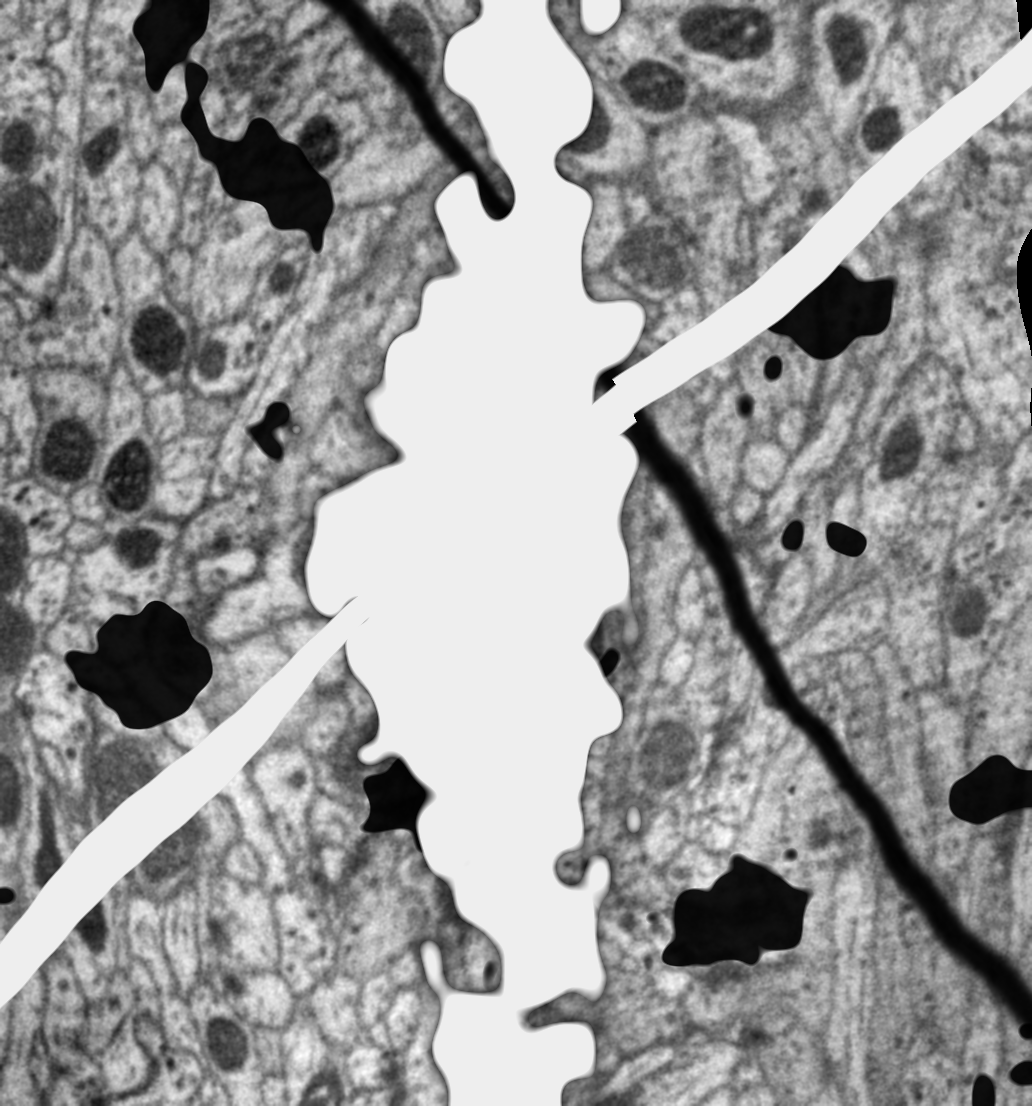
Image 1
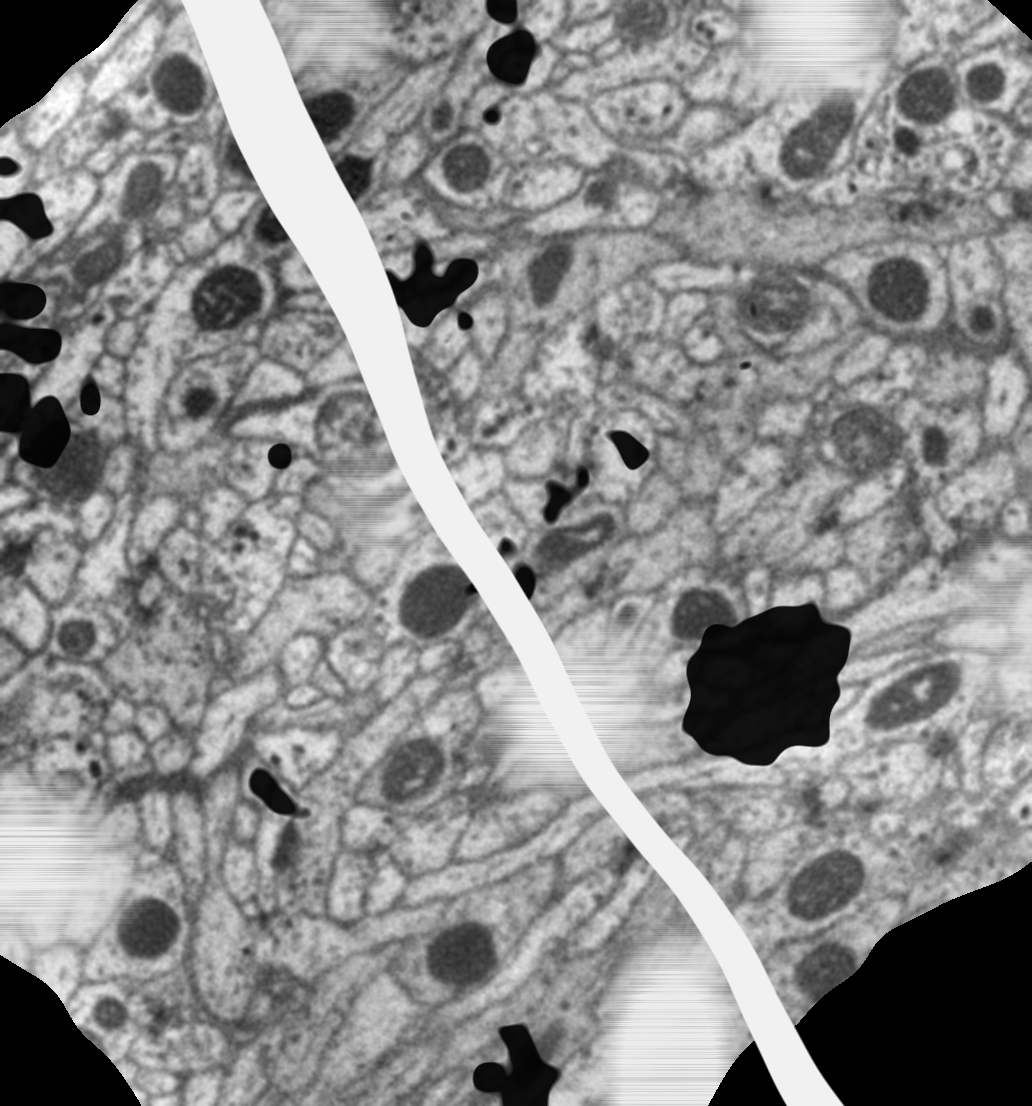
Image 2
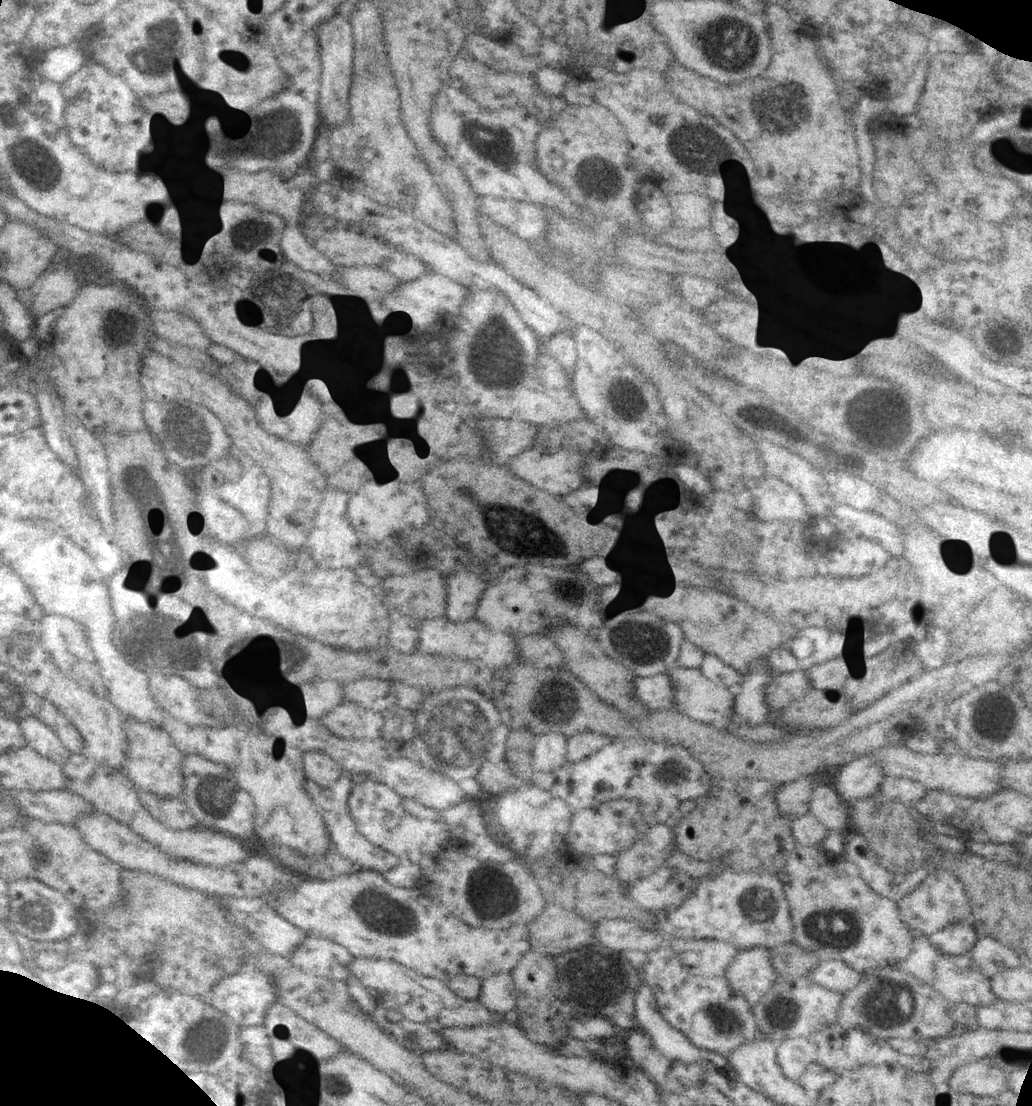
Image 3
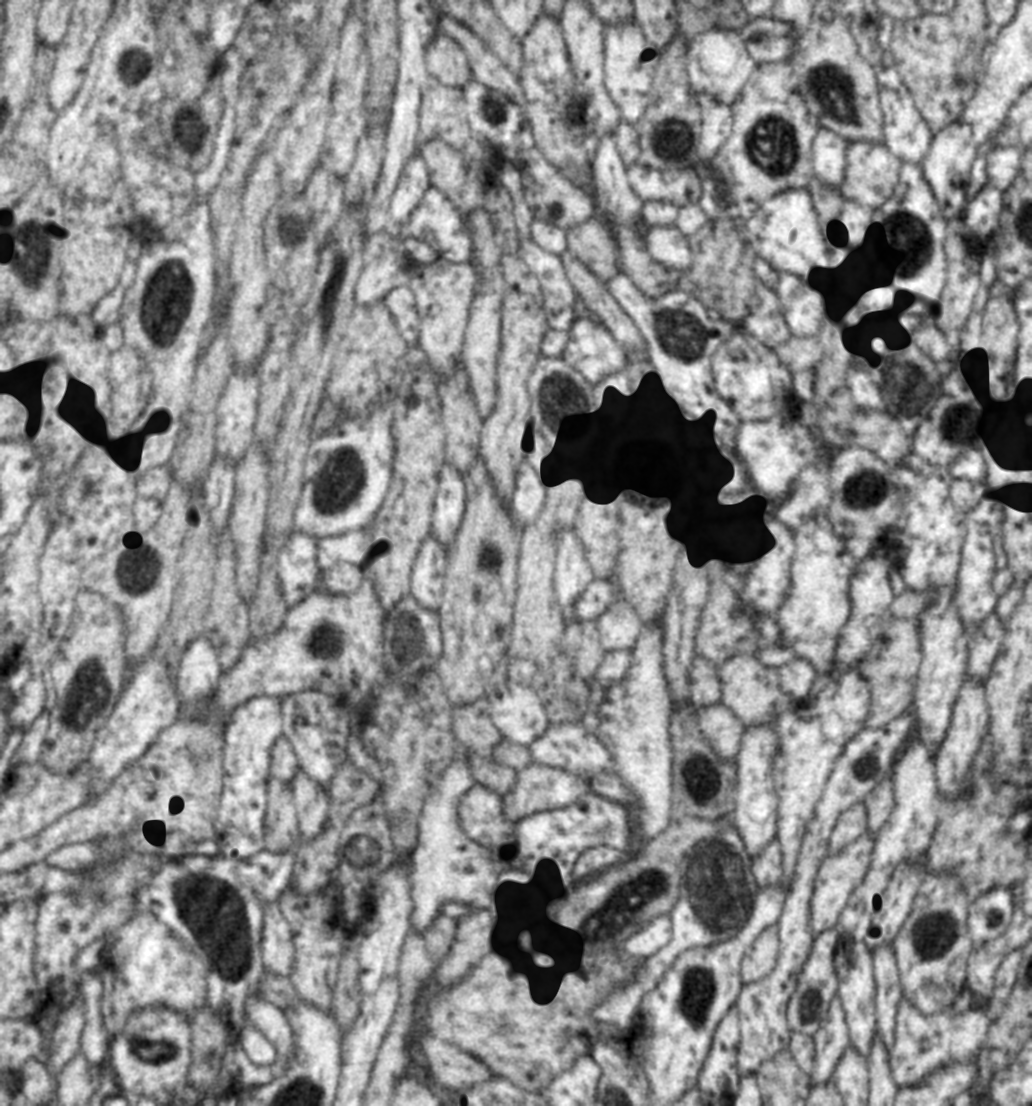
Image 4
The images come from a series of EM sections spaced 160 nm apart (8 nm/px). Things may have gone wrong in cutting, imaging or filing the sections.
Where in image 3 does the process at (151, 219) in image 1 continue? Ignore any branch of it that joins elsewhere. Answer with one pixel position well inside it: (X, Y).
(24, 770)

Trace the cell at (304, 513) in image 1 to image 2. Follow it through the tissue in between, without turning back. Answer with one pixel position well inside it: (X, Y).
(450, 337)

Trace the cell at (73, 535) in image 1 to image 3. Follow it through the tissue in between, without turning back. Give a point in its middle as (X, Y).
(318, 957)

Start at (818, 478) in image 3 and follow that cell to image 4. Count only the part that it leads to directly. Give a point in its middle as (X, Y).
(387, 264)

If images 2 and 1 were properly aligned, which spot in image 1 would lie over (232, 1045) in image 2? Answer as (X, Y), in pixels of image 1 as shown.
(703, 1047)

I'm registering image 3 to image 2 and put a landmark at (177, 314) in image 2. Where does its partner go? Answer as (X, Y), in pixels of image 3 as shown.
(422, 945)

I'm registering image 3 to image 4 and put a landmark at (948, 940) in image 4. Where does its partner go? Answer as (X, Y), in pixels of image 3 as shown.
(28, 871)

